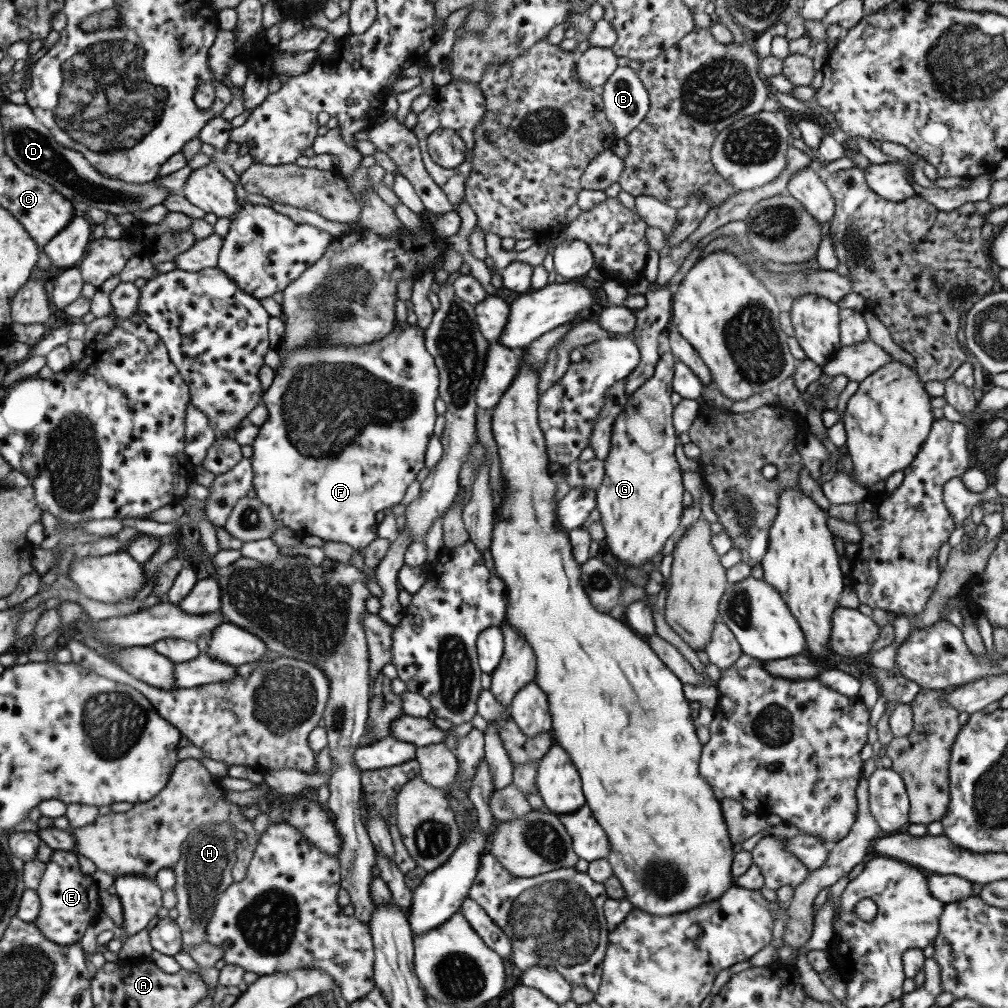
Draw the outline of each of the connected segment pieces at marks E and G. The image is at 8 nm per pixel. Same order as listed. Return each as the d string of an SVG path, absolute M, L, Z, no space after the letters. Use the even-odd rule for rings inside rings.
M52 850L35 892L39 899L39 912L33 924L50 943L79 943L85 928L89 928L89 925L97 920L101 911L96 895L97 884L92 875L84 875L79 871L75 852Z
M669 350L661 352L661 354L658 355L657 362L655 363L653 374L627 397L627 402L625 402L621 412L617 415L617 417L615 417L615 421L613 421L613 425L611 425L609 450L607 456L605 457L605 461L603 461L603 479L595 490L596 509L600 515L600 522L605 531L605 543L607 543L607 547L609 547L609 552L611 552L617 560L622 561L625 568L631 566L642 566L645 561L651 562L652 556L660 555L663 544L669 537L672 537L673 533L676 531L682 515L684 489L682 486L682 472L680 471L679 465L673 455L673 450L675 450L675 431L673 425L671 425L671 412L673 412L673 404L671 404L671 400L669 399L669 396L671 396L672 393L671 382L673 378L674 361L675 358Z

